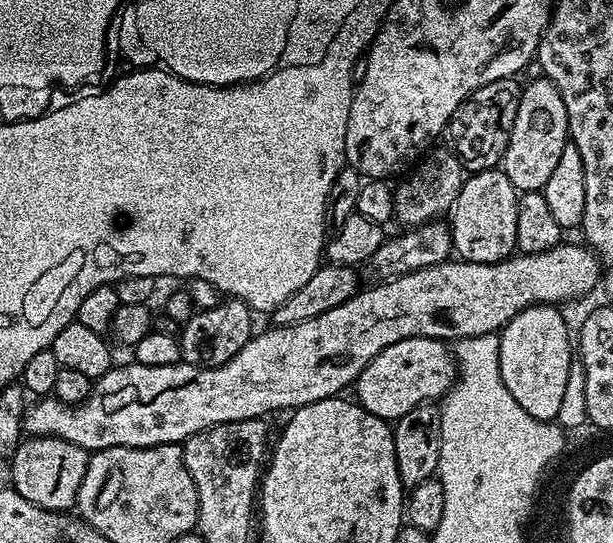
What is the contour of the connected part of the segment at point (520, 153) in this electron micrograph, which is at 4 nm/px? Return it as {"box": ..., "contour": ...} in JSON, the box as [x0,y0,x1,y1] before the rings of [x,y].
{"box":[500,76,569,191],"contour":[[[538,76],[535,82],[521,87],[516,120],[512,124],[506,154],[500,163],[501,170],[508,176],[508,180],[512,180],[515,190],[545,191],[548,176],[552,176],[552,171],[560,161],[560,152],[564,152],[568,144],[569,132],[566,105],[549,78]]]}

